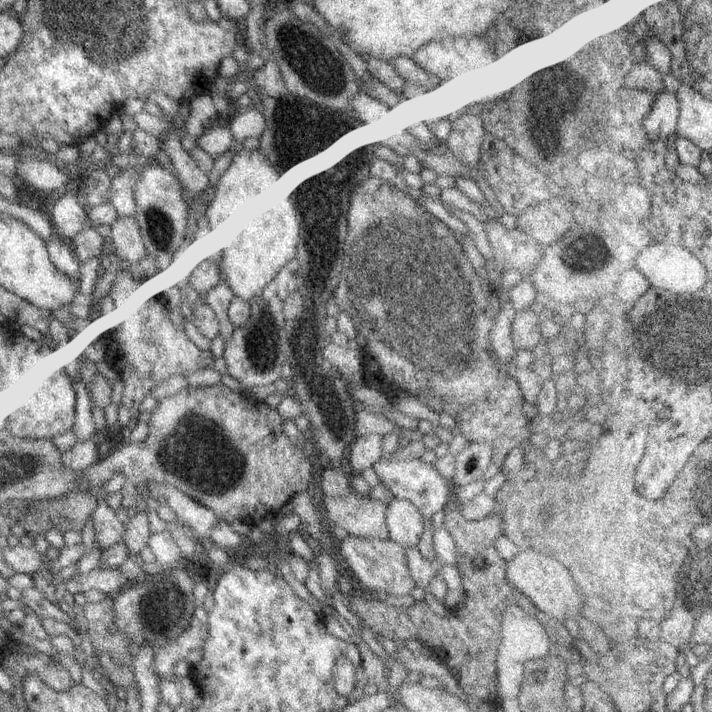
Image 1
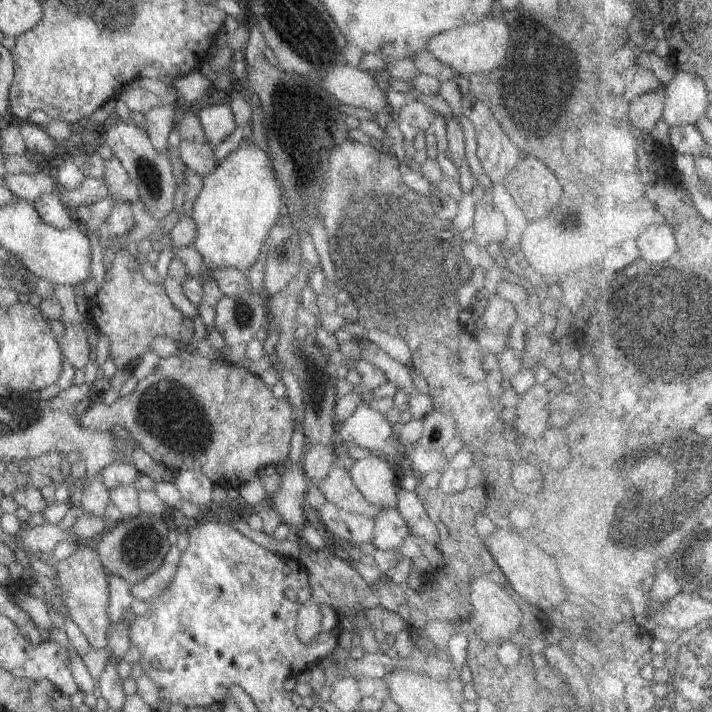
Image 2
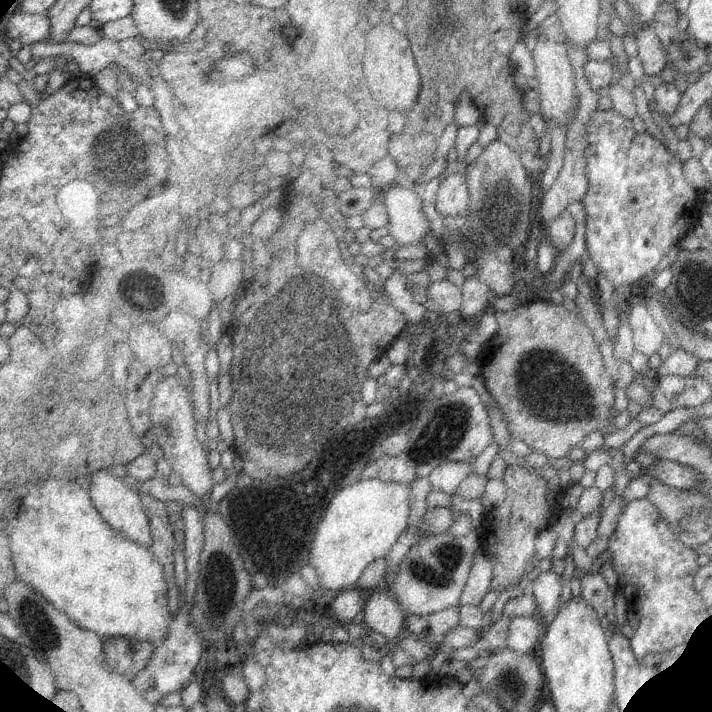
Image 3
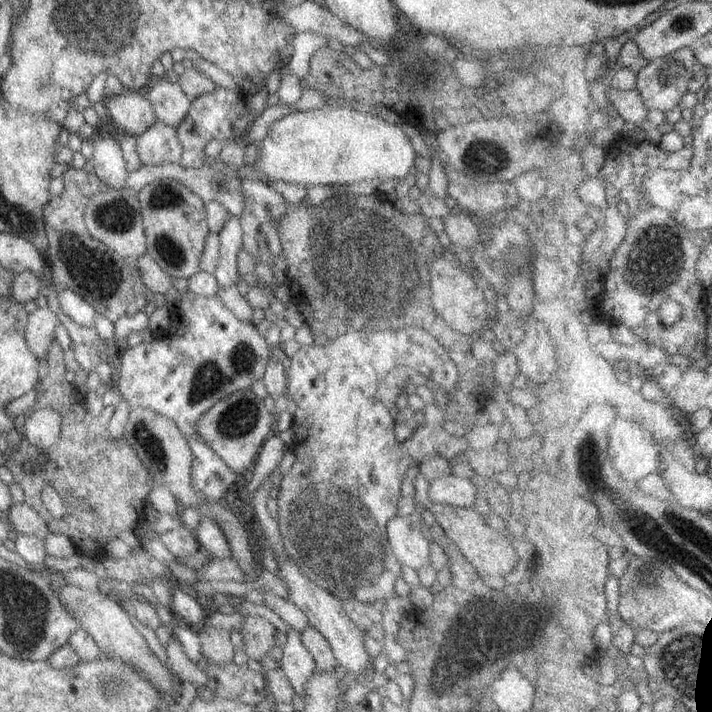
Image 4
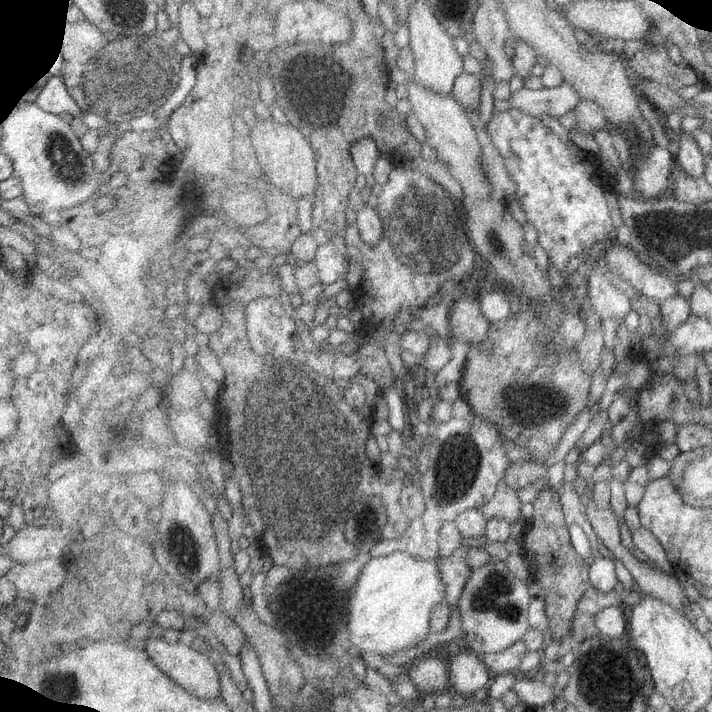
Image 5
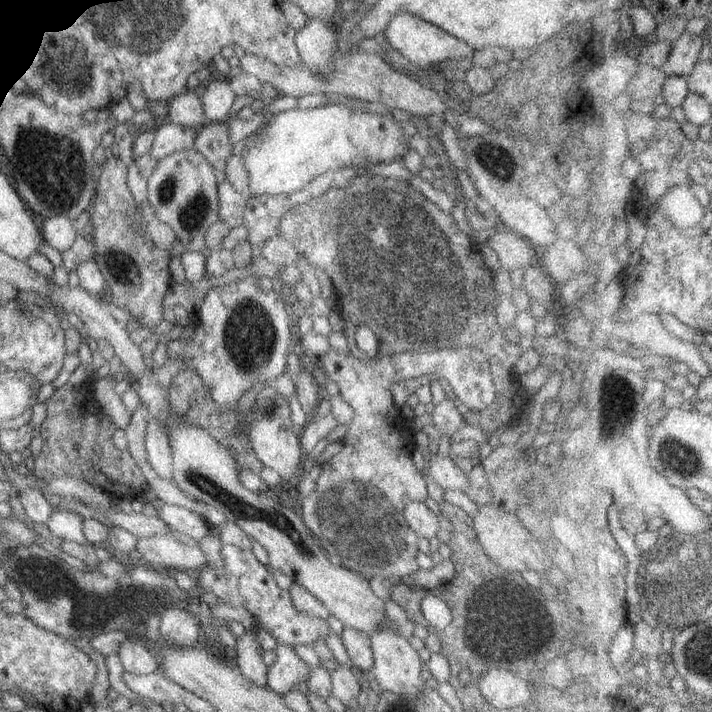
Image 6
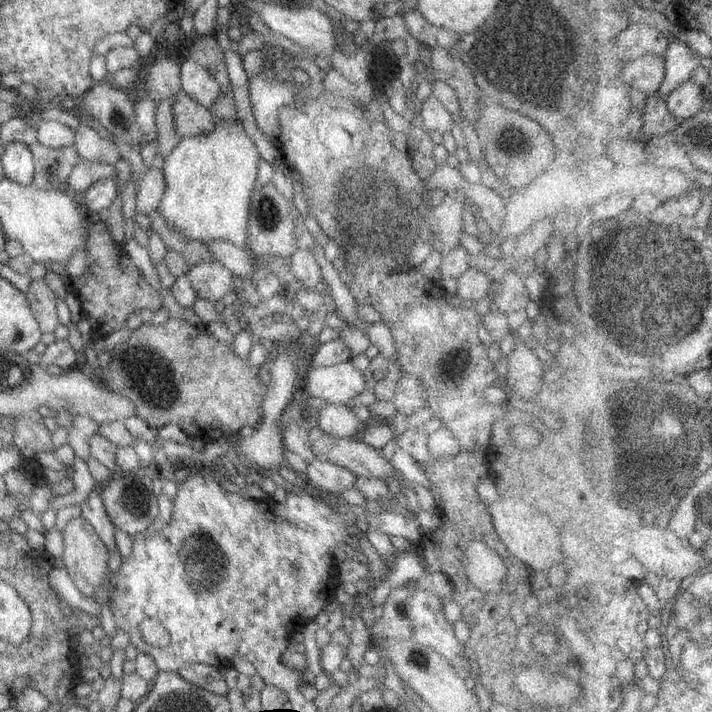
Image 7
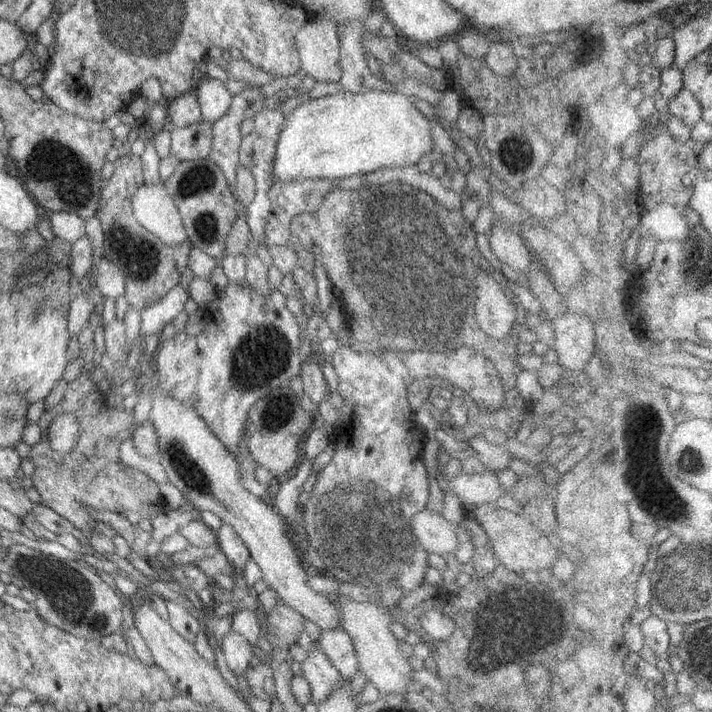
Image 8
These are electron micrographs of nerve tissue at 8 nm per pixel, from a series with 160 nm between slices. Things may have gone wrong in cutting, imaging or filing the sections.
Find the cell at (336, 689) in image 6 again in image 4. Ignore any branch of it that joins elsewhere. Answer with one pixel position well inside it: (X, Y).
(296, 662)

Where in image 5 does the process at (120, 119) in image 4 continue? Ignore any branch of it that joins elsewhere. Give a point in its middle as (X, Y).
(467, 674)

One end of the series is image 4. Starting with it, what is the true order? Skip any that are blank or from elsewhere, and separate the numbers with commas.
4, 8, 6, 5, 3, 1, 2, 7

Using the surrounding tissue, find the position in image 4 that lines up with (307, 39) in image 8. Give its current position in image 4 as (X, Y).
(268, 52)

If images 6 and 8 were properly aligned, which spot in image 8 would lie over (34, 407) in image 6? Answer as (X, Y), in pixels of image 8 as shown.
(28, 425)

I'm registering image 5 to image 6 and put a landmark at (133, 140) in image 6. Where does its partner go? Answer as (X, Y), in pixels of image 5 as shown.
(524, 670)

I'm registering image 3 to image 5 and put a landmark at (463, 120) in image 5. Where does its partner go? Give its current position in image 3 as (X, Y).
(575, 108)

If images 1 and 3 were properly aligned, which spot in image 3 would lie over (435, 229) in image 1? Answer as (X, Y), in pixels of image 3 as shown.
(239, 409)

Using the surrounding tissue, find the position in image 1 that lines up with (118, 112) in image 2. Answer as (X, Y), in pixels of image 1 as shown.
(112, 134)

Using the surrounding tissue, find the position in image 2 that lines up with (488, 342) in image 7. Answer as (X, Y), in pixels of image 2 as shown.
(500, 382)

